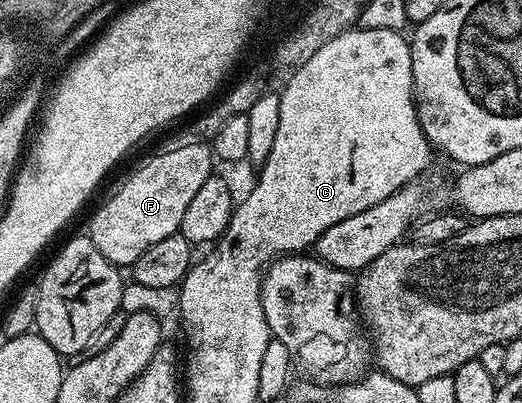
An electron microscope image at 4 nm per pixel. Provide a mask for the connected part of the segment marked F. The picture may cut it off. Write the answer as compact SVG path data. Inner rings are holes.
M188 142L180 148L171 148L168 152L163 152L160 156L152 158L148 164L143 164L95 213L91 216L91 229L89 235L93 246L105 254L105 258L110 264L116 266L130 266L149 250L149 246L154 246L156 242L161 242L161 238L169 238L176 235L181 226L181 218L185 218L185 206L189 206L189 201L197 195L197 190L207 179L213 175L213 148L207 142Z

